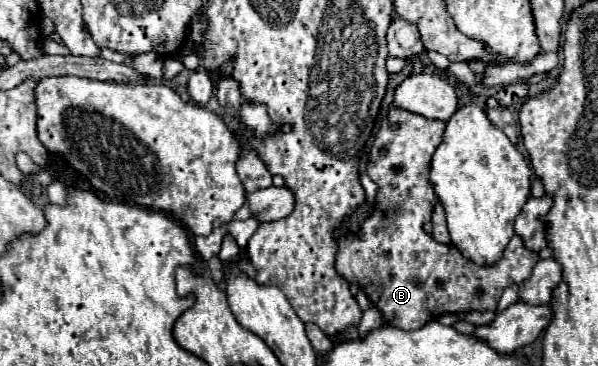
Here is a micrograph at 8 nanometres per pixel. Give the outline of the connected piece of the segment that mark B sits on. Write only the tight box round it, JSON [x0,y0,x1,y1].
[336,107,538,329]

